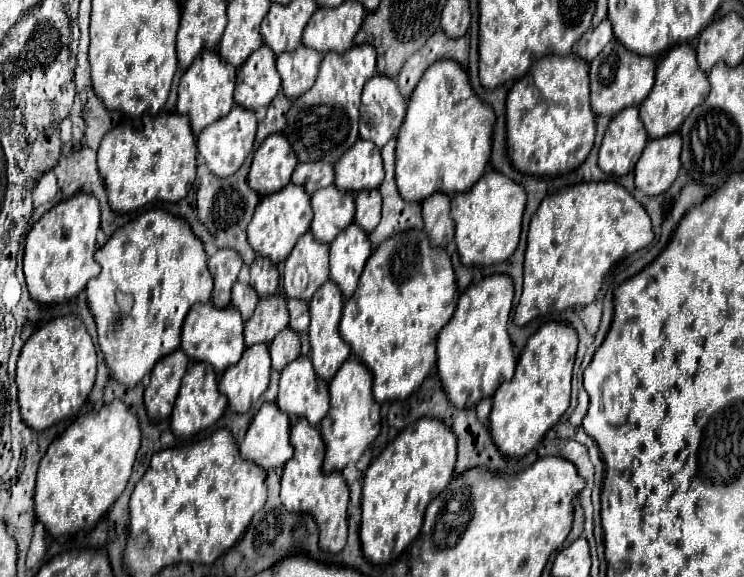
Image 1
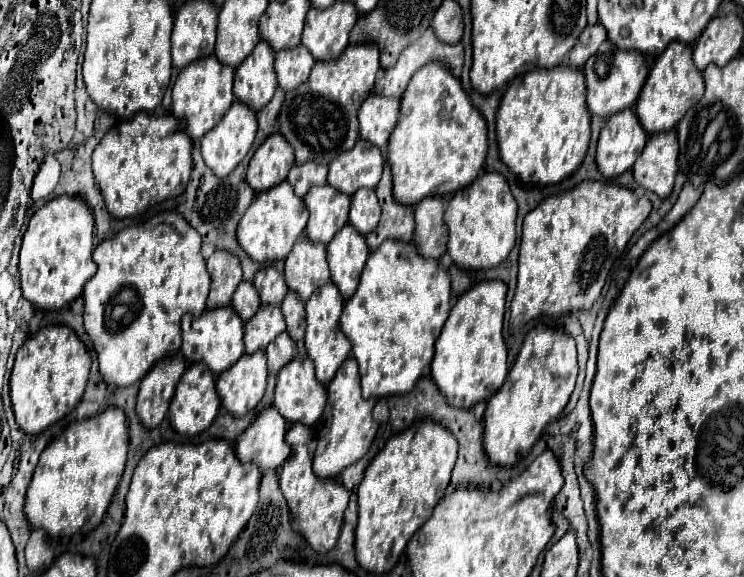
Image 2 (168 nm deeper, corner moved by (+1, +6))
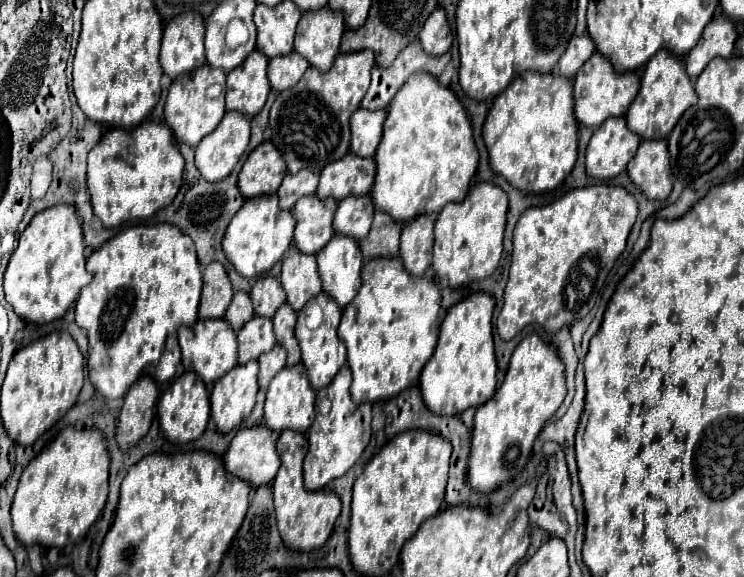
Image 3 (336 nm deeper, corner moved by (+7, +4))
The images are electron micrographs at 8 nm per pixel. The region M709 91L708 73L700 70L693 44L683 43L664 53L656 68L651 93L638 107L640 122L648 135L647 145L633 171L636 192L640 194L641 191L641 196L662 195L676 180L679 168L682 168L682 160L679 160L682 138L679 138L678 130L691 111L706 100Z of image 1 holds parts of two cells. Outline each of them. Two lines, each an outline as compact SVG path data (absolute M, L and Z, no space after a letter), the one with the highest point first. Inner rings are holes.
M683 43L666 51L657 65L651 93L638 107L640 122L646 129L648 139L666 137L667 134L680 130L683 121L706 100L709 91L708 73L700 70L693 44Z
M678 131L666 137L648 139L634 168L636 192L655 197L666 193L682 168L681 139Z

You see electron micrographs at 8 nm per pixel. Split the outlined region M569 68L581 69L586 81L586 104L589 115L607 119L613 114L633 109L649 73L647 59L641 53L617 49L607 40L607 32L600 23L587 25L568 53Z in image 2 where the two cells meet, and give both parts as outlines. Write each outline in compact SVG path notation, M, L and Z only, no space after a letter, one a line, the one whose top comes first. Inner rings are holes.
M600 23L587 25L582 35L578 37L568 53L566 64L569 68L583 69L590 56L594 55L598 48L607 40L607 32Z
M605 40L582 69L586 81L586 104L589 115L607 119L626 108L633 109L635 101L638 101L639 92L646 83L649 69L647 59L641 53L617 49Z

